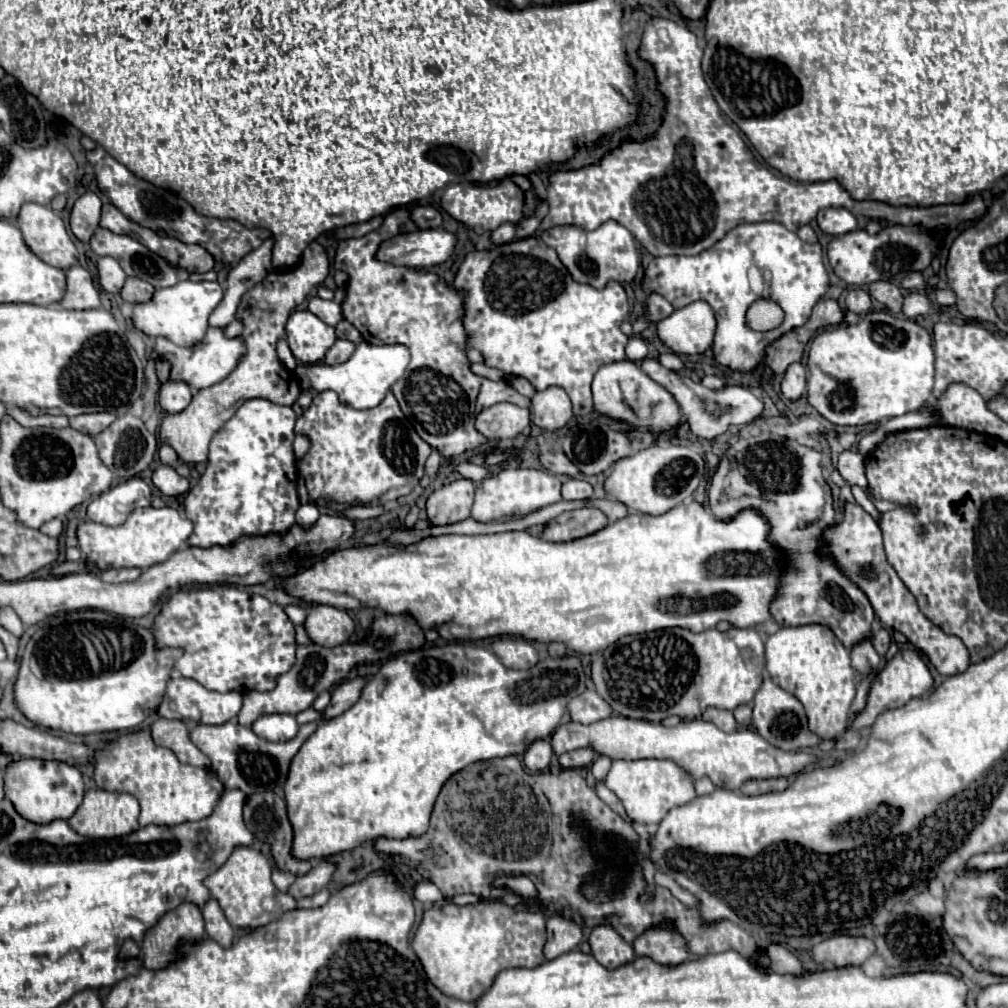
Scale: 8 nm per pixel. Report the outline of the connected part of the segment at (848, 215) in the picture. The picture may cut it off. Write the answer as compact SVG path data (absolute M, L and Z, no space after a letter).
M824 208L818 212L816 222L824 234L840 236L856 230L856 216L844 208Z

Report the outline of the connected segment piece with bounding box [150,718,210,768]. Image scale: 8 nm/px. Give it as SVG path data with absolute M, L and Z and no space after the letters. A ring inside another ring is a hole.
M158 718L150 726L150 734L156 746L164 746L176 754L182 764L210 768L210 758L202 754L190 740L190 728L180 720Z

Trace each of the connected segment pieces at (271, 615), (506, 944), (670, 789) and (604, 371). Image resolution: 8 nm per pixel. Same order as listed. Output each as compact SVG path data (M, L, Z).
M204 586L174 592L164 604L160 614L152 624L152 634L156 640L156 648L180 648L184 654L176 660L174 670L184 678L192 678L200 682L208 690L216 692L252 692L252 690L272 690L276 676L290 670L294 664L294 626L284 614L284 608L268 602L264 596L248 594L246 590L238 590L236 586Z
M484 900L468 906L446 904L428 908L412 940L412 948L438 990L450 998L474 1002L492 986L500 970L540 966L544 962L544 942L546 916L542 912L530 914L522 906L510 908L498 900Z
M618 760L618 762L612 762L612 768L610 768L604 784L622 800L628 816L646 826L658 824L670 808L686 804L696 796L694 780L682 766L678 766L672 760L634 760L634 762Z
M622 360L602 366L594 376L592 394L594 410L608 420L620 422L622 426L650 428L654 434L662 434L666 430L678 428L680 424L680 406L674 396L664 386L648 378L636 362Z

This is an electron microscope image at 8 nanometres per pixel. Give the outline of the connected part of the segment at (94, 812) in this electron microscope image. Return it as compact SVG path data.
M92 788L84 794L82 804L74 812L74 816L68 820L68 824L72 826L74 832L78 832L82 836L118 838L118 836L126 836L126 834L138 830L138 814L140 814L140 806L138 806L138 800L132 794Z

